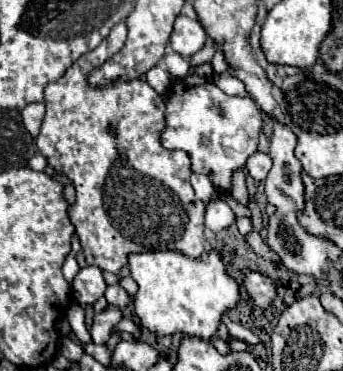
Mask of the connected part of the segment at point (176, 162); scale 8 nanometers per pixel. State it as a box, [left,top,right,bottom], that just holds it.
[36,21,208,273]

